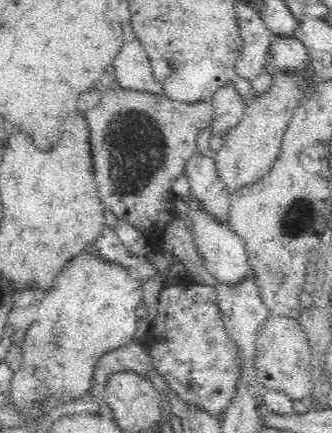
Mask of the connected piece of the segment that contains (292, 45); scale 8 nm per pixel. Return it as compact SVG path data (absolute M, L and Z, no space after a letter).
M273 35L268 52L271 53L274 62L281 70L301 71L310 60L305 45L298 39L295 39L295 36Z

